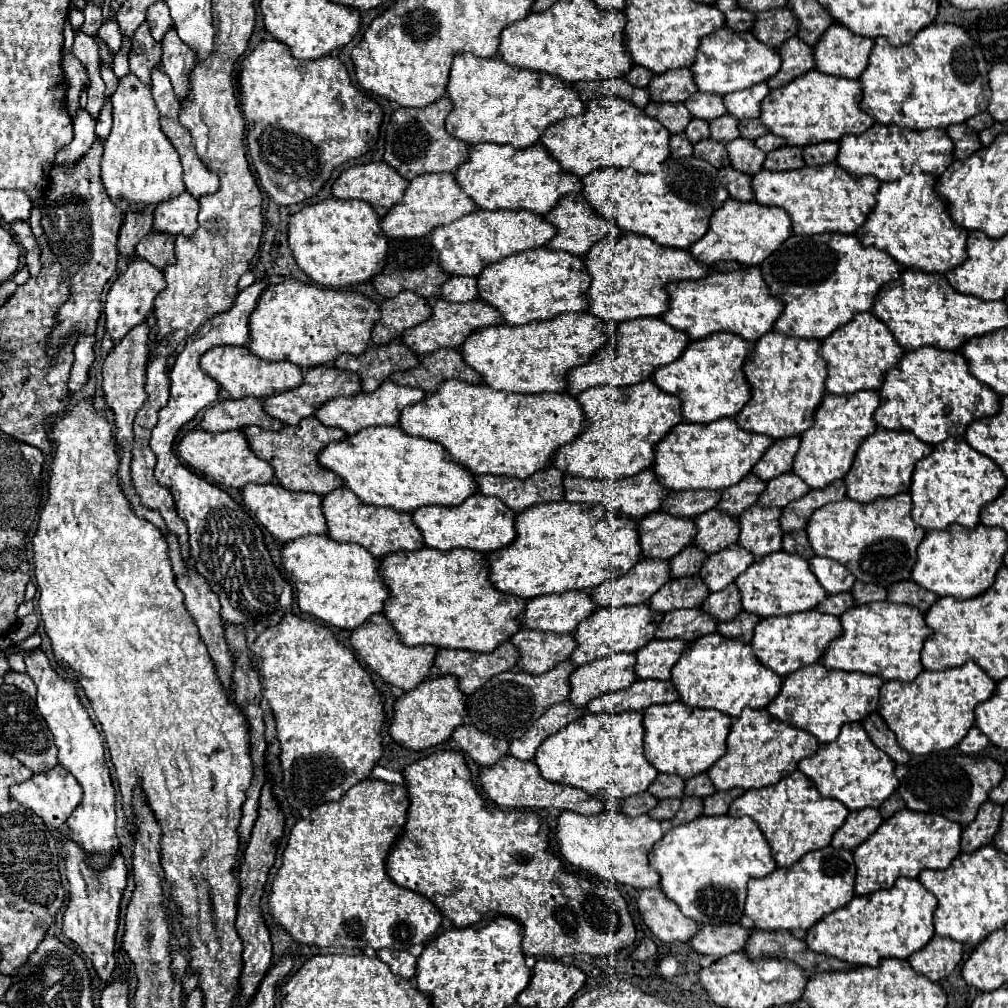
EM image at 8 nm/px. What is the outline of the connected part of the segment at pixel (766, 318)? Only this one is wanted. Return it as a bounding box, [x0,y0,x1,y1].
[662,267,784,341]

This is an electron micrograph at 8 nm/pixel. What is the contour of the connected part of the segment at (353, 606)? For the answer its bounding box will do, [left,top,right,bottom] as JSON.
[282,535,390,631]

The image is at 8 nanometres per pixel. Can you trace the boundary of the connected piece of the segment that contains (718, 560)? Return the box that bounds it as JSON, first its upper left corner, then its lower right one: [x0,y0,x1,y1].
[700,545,756,591]

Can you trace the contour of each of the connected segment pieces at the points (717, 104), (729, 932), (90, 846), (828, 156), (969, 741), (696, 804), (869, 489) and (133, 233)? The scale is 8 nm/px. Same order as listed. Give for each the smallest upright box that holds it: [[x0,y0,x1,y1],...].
[[684,91,726,121],[690,925,750,957],[24,649,120,869],[804,143,838,165],[960,727,988,755],[668,797,702,827],[846,429,932,503],[118,207,152,261]]

